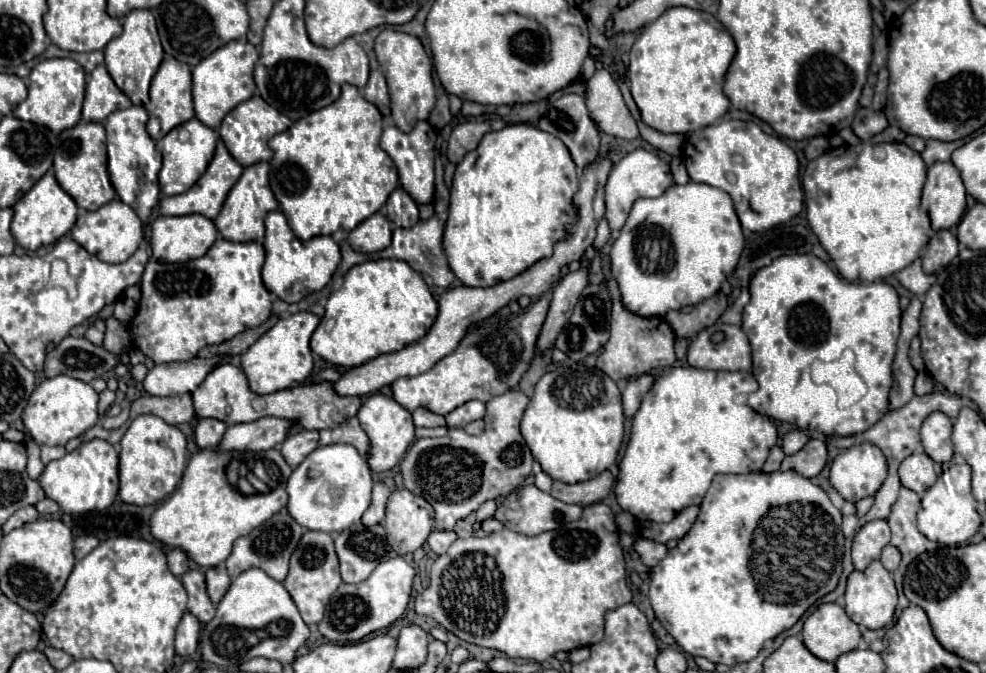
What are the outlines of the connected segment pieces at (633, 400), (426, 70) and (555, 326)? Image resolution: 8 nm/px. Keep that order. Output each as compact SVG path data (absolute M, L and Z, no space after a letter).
M642 374L642 376L638 376L638 378L634 378L626 384L626 390L622 392L622 402L624 402L624 414L626 416L636 414L644 394L654 386L654 380L656 380L656 376Z
M382 30L375 40L374 52L386 76L390 102L392 102L390 104L392 118L402 132L410 132L414 122L428 118L436 102L436 90L432 80L432 60L424 52L424 46L416 36L396 32L396 30Z
M582 260L582 268L578 272L566 274L554 288L548 316L544 320L540 336L536 340L536 350L540 350L540 354L554 348L554 342L556 342L558 334L562 332L562 328L566 326L566 322L578 302L578 296L586 284L588 284L588 272L586 272L586 260Z

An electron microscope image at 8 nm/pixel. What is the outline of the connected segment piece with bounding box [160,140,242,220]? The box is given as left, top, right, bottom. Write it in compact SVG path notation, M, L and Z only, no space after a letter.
M218 140L216 144L216 154L212 158L212 162L208 164L206 172L200 176L200 180L184 194L178 194L178 196L168 196L168 198L162 198L160 202L160 214L164 216L182 216L182 214L202 214L210 220L216 218L218 210L222 208L222 202L226 200L226 194L230 192L230 188L234 186L234 182L240 178L242 174L242 166L230 156L230 152L226 150L224 142Z

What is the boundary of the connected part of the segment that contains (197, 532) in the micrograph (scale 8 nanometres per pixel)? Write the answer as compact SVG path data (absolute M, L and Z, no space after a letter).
M270 448L258 452L258 458L262 458L266 472L274 478L276 486L266 494L246 496L228 482L226 470L232 460L232 454L216 454L214 450L200 450L198 454L194 454L184 470L180 486L152 514L152 536L162 544L184 550L202 568L210 568L224 562L230 556L236 538L250 534L262 522L278 514L288 502L286 482L292 474L292 468L286 464L284 456L276 448Z

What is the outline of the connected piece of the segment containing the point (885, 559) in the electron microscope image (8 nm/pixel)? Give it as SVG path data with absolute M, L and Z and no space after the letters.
M886 546L884 550L882 550L882 556L880 556L880 562L884 564L884 568L886 570L896 570L898 568L898 564L900 564L900 550L896 548L896 546Z

